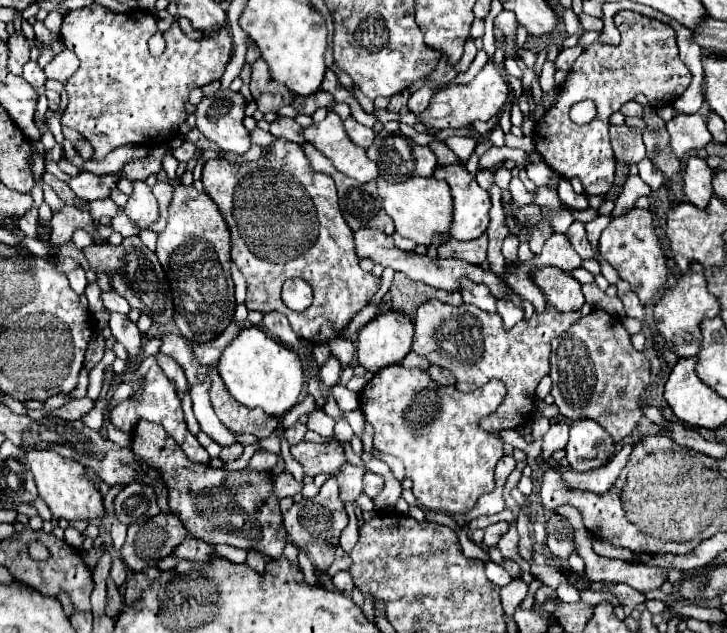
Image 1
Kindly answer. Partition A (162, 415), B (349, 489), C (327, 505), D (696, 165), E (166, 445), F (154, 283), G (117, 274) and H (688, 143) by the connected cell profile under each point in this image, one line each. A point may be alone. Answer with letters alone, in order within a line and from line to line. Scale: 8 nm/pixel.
A
B
C
D
E
F G
H

